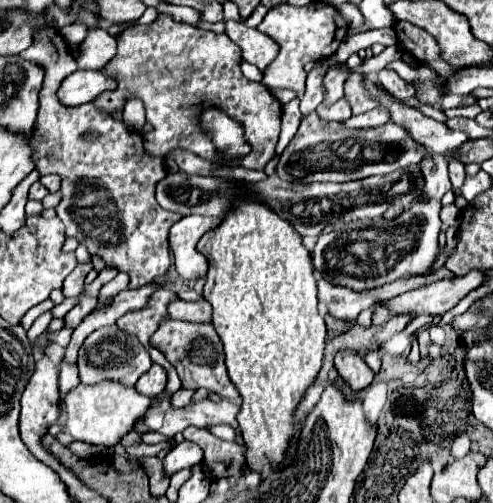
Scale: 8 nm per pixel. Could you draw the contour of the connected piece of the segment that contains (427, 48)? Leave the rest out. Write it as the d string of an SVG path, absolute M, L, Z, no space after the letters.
M396 22L394 30L398 34L400 44L404 44L404 50L412 54L418 62L424 66L430 66L440 78L450 78L454 76L462 66L452 66L444 58L440 58L440 48L438 42L432 34L426 30L410 24L410 22Z

